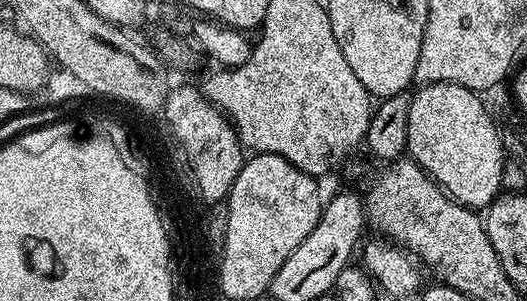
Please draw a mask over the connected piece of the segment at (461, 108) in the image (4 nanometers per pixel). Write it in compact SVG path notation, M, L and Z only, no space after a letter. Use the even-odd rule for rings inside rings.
M424 84L418 93L410 96L408 110L408 138L406 152L435 182L458 204L475 210L485 210L503 191L502 167L508 155L502 148L499 125L494 124L488 109L482 105L483 97L459 84Z

